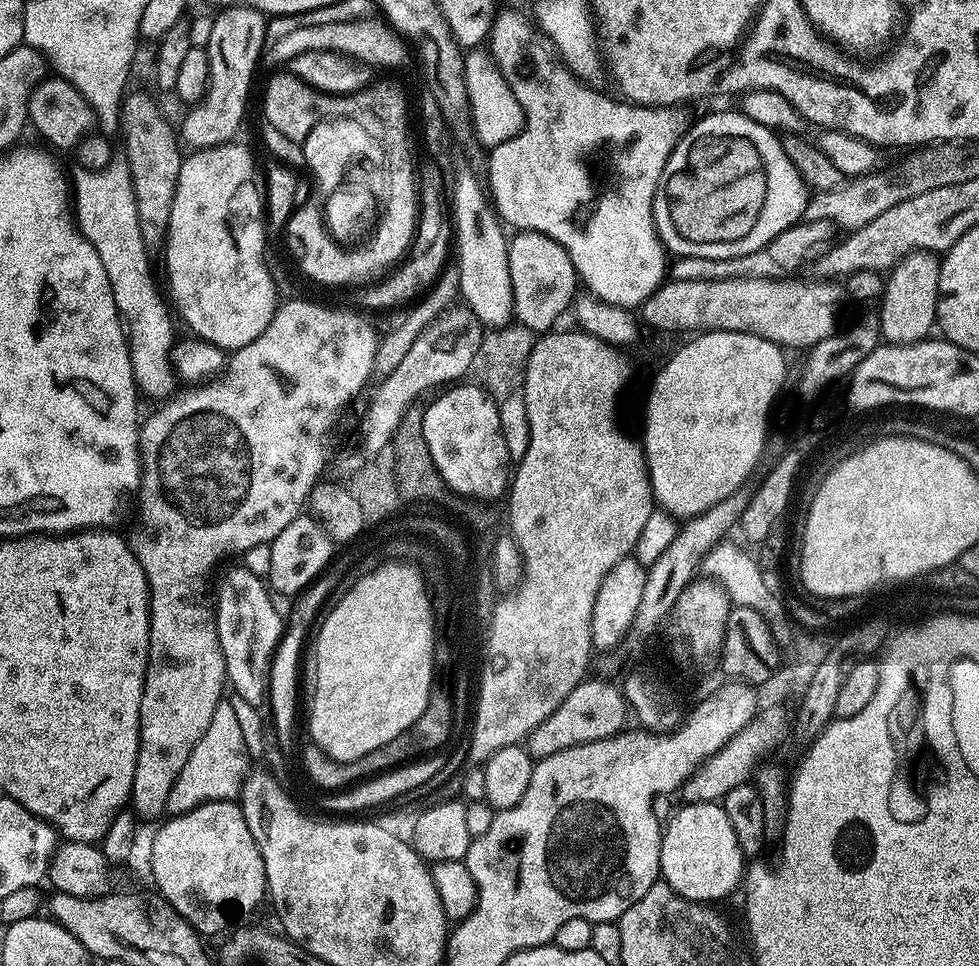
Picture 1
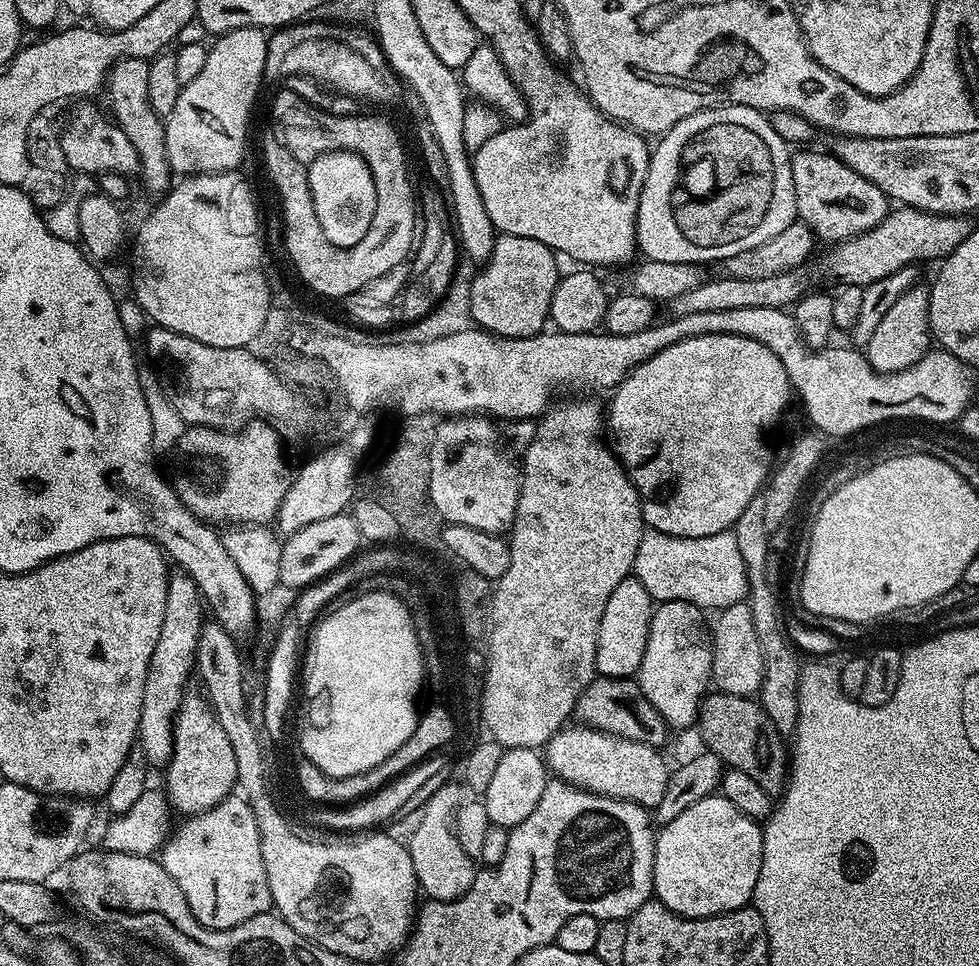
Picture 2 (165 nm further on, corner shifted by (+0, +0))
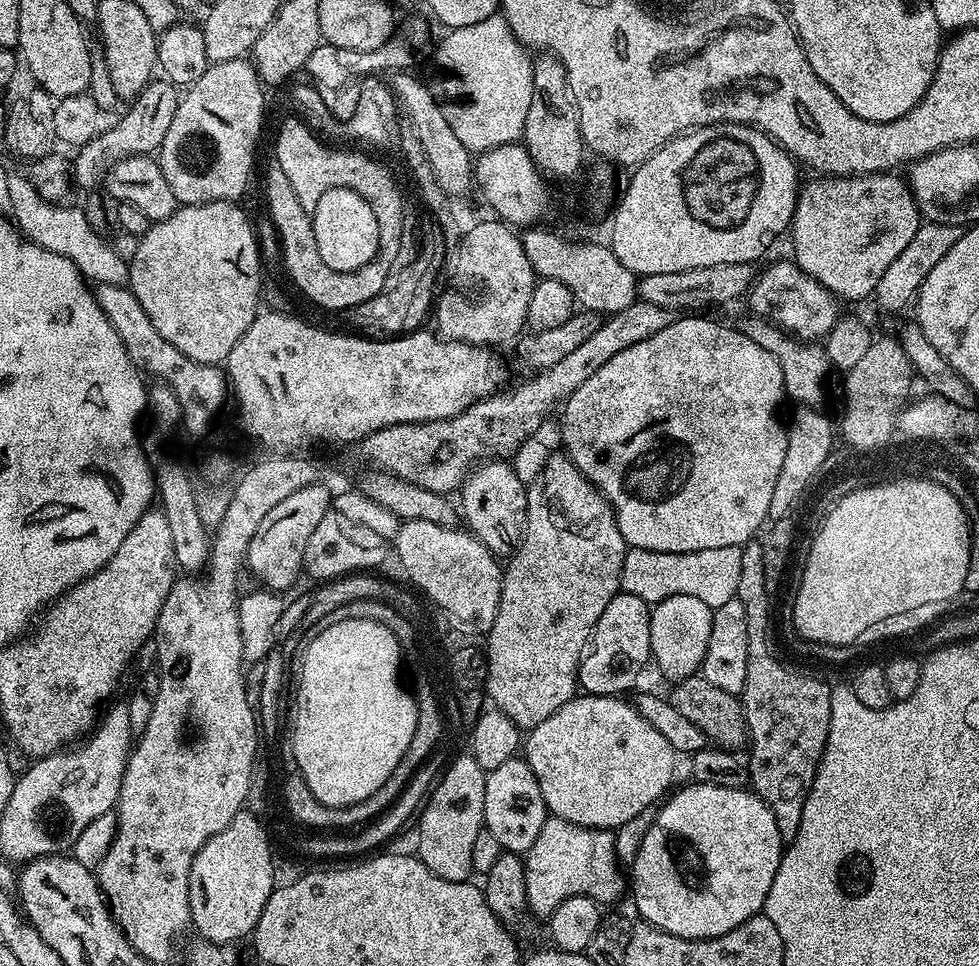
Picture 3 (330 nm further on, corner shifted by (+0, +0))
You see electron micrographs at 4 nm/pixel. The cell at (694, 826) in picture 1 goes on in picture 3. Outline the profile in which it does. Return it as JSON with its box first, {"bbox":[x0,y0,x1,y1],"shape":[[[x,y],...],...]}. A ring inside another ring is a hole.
{"bbox":[630,782,786,940],"shape":[[[695,782],[689,783],[689,785],[689,788],[684,788],[681,792],[673,791],[659,805],[659,808],[661,807],[660,813],[658,811],[655,813],[648,832],[642,838],[642,846],[636,851],[635,858],[630,862],[630,868],[632,868],[632,876],[630,872],[630,896],[632,892],[632,900],[636,903],[637,910],[640,911],[639,919],[643,923],[653,924],[655,928],[666,930],[678,938],[709,940],[734,930],[734,926],[742,926],[742,922],[746,922],[751,916],[759,916],[763,913],[766,894],[770,894],[770,882],[774,882],[774,874],[778,874],[778,866],[780,858],[784,854],[786,842],[780,836],[778,822],[774,822],[774,814],[766,806],[766,802],[760,799],[755,792],[748,788],[727,788],[726,786],[697,784]]]}

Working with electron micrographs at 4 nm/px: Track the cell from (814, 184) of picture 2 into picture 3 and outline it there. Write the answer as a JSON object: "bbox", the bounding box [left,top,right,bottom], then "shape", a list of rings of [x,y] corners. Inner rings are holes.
{"bbox":[792,172,922,301],"shape":[[[887,172],[812,179],[816,180],[799,189],[792,215],[794,262],[841,301],[871,297],[890,262],[921,226],[922,213],[912,190],[901,177]]]}

